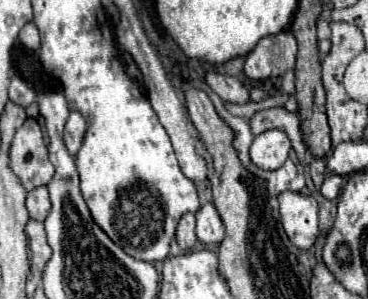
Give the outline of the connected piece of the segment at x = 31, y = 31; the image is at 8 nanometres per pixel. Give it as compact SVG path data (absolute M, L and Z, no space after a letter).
M27 23L27 25L21 29L19 41L21 41L27 49L33 49L33 51L37 51L37 49L41 47L41 43L39 43L39 31L37 31L35 23Z

